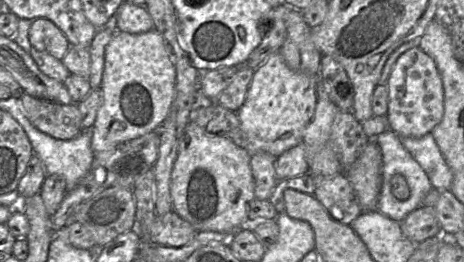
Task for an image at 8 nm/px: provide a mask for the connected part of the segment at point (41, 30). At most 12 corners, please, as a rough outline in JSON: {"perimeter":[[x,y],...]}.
{"perimeter":[[45,18],[32,20],[28,40],[35,50],[62,59],[70,46]]}

